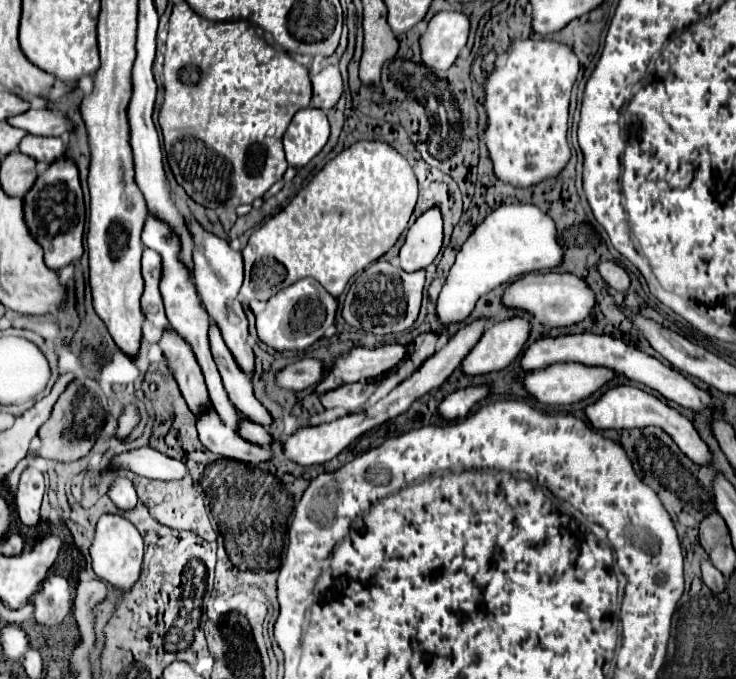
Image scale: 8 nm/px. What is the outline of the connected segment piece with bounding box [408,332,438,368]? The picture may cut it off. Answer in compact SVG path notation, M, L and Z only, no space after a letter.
M420 334L414 342L414 350L408 354L408 358L414 362L414 368L418 368L424 360L428 360L434 352L436 352L436 342L438 342L438 334Z

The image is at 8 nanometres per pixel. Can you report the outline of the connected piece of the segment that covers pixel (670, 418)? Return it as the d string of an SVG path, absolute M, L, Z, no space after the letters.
M618 386L608 390L606 394L600 396L600 402L586 406L586 418L590 420L590 424L596 430L624 430L624 428L642 428L642 426L660 426L664 432L668 432L672 436L672 440L680 446L680 450L694 460L694 464L702 464L708 466L712 464L712 452L706 446L706 442L698 436L698 432L694 430L692 422L686 420L684 416L680 416L674 408L666 406L664 402L660 402L658 398L654 398L652 394L634 388L634 386Z

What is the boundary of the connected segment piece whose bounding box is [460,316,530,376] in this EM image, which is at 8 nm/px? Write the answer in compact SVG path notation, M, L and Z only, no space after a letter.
M514 316L510 320L486 328L480 340L462 360L460 370L466 376L504 370L514 358L522 354L522 350L526 348L528 334L530 322L520 316Z

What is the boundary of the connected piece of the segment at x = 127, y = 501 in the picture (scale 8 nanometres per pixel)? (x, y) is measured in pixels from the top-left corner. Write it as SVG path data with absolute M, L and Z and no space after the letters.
M116 476L116 482L110 488L108 496L120 510L130 510L138 504L138 496L136 496L136 490L134 490L132 482L122 478L122 476Z

